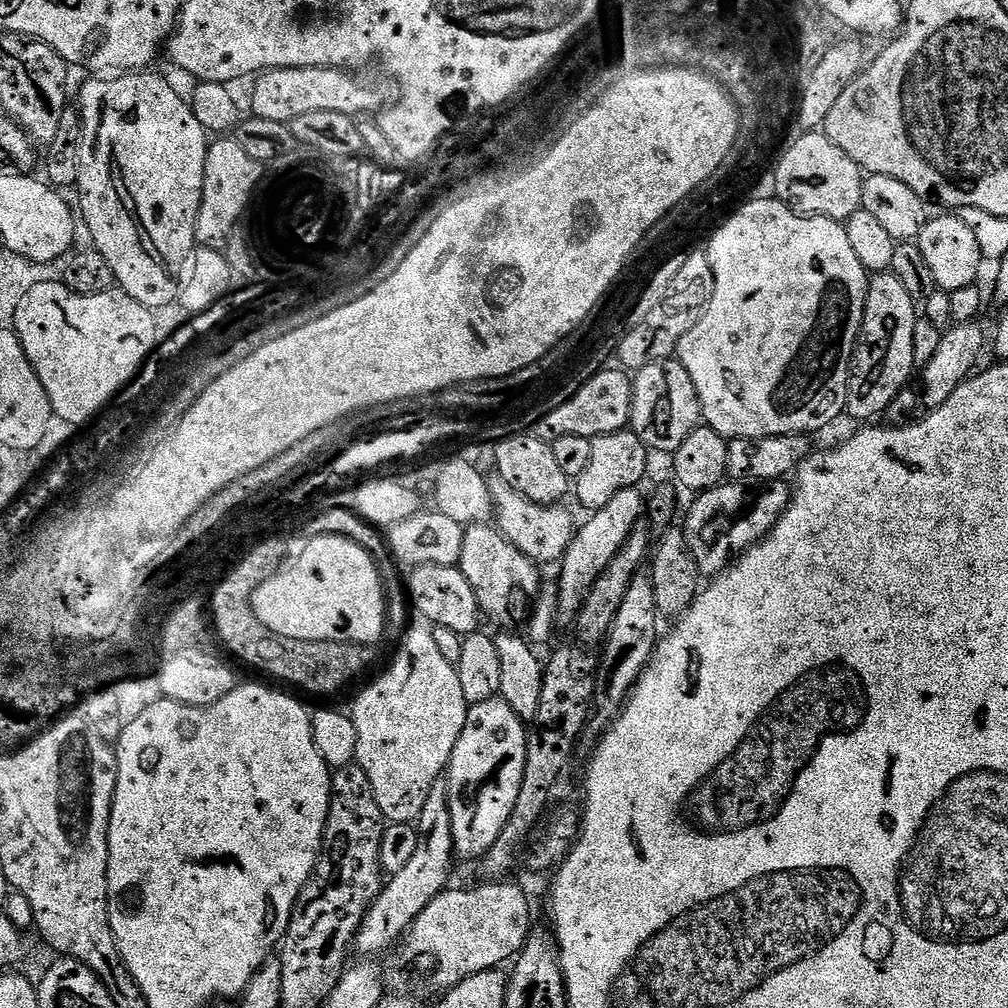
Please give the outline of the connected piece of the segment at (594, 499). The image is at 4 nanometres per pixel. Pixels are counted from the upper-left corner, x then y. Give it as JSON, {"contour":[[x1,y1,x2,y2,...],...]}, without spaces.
{"contour":[[631,430,594,436,591,441,590,462,587,463,586,470,574,480,574,500,576,496,582,507,588,508,589,513,594,513,606,506,614,494,622,494,622,490,643,485,644,475,648,472,650,450]]}

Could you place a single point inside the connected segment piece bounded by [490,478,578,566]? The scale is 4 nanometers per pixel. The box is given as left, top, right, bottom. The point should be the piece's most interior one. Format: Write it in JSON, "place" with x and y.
{"place":[544,533]}

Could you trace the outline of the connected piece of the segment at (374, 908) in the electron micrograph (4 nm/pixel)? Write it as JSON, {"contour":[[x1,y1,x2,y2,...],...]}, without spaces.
{"contour":[[438,782,430,790,430,798,426,798,426,806,422,806,418,831,420,841,414,858,410,859,401,871,390,876,384,887,380,889,378,898,368,907,368,913,364,915,363,922,360,923,354,948,355,951,365,952,368,955,365,957,376,958,379,952,386,951,392,943,395,945,411,928,418,914,422,914,422,910,430,906,434,897,449,887,448,875,452,872,454,849,447,783]]}

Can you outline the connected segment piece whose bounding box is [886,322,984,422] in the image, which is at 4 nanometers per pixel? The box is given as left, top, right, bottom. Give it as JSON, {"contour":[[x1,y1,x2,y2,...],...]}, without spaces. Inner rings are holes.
{"contour":[[976,322,957,324,944,332,934,358,930,358,930,362,921,371,924,373,920,376,920,385,917,386,916,392,905,390,896,395,896,400,886,413,887,419,892,419,889,421,903,421,900,419,910,415,915,408,924,407,924,410,931,410,941,408,946,402,950,402,950,394,954,394,954,390,958,390,958,386,973,375,972,367,975,366,976,359,984,348,984,332,978,325]]}

